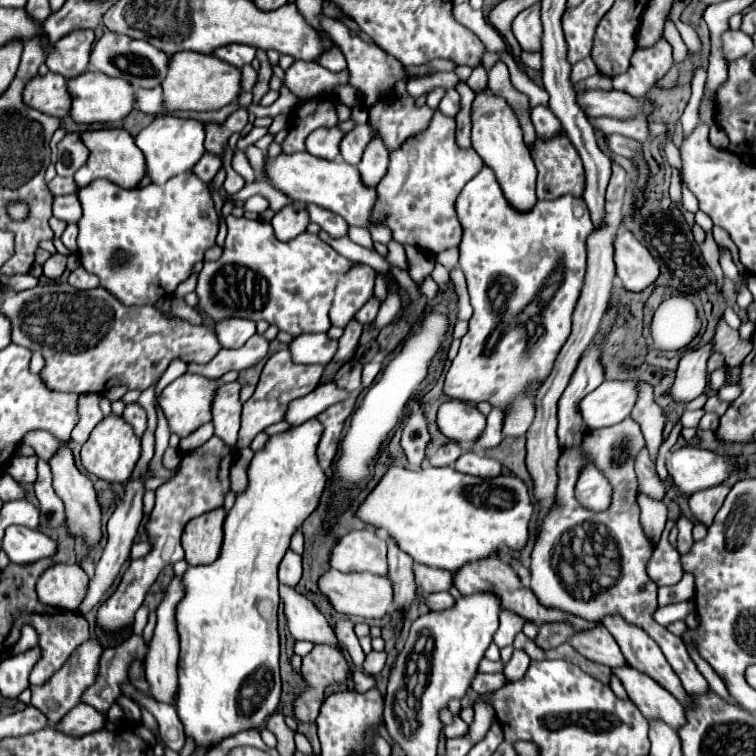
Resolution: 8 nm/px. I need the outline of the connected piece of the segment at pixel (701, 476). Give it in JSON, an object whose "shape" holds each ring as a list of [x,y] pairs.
{"shape":[[[683,446],[671,452],[665,466],[673,484],[685,494],[721,484],[733,468],[723,456],[697,446]]]}

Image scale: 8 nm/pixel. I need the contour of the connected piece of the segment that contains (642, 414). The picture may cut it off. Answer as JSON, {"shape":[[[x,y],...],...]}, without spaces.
{"shape":[[[639,382],[639,398],[637,398],[637,404],[633,408],[631,418],[641,426],[641,432],[643,432],[646,440],[646,447],[651,459],[655,462],[657,452],[659,452],[659,448],[663,443],[665,410],[655,402],[653,388],[645,382]]]}

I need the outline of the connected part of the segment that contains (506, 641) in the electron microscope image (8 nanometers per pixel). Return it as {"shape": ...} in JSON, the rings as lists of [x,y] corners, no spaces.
{"shape":[[[501,610],[501,614],[499,614],[499,630],[495,632],[493,642],[497,646],[501,646],[501,648],[503,646],[511,646],[515,636],[523,630],[523,626],[525,626],[525,620],[521,616]]]}

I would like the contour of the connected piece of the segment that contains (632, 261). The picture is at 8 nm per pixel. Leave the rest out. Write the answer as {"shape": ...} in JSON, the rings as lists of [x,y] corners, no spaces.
{"shape":[[[619,230],[613,240],[613,260],[617,266],[617,278],[625,290],[641,292],[659,276],[659,266],[651,252],[641,246],[629,230]]]}

